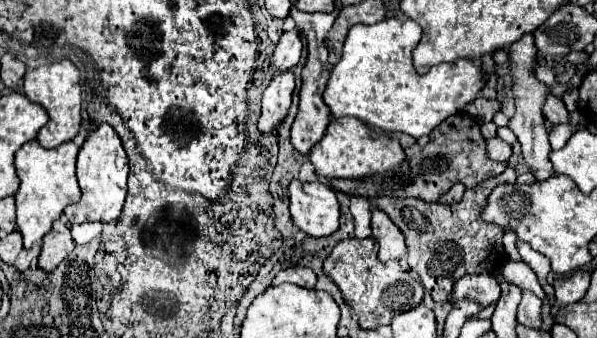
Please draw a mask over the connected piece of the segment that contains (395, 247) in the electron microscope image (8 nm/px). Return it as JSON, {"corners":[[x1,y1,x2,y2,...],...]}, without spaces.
{"corners":[[373,209,373,219,371,219,371,229,373,229,373,237,379,243,379,261,401,261,407,255,407,243,403,233,399,231,399,227,395,227,395,223,391,223,391,219,387,217,387,213]]}

